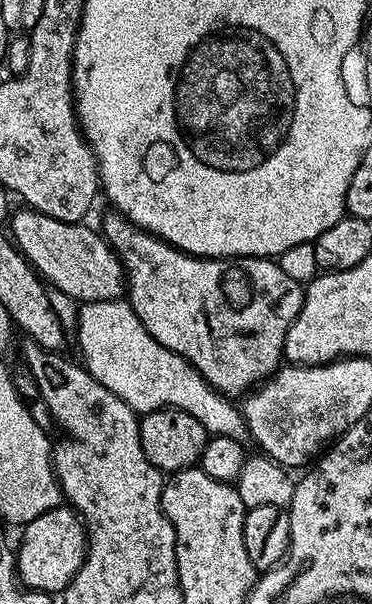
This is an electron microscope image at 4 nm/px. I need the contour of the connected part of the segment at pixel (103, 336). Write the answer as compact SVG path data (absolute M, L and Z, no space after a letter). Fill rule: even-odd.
M127 298L80 303L78 309L76 339L80 342L79 358L88 365L100 363L100 383L106 385L110 393L120 395L133 411L143 413L173 407L186 413L218 413L218 421L226 421L226 427L236 429L234 441L244 443L249 438L243 414L232 408L233 400L212 388L187 359L158 345L142 321L138 321L138 313L134 313Z

